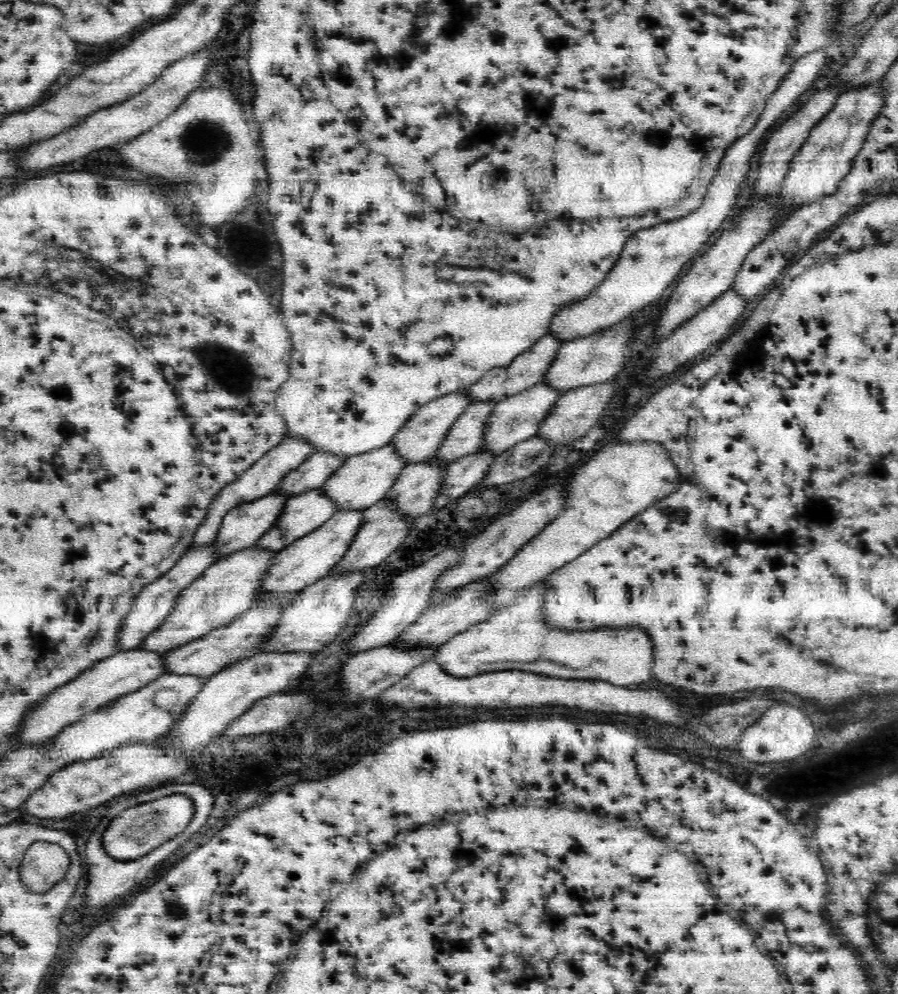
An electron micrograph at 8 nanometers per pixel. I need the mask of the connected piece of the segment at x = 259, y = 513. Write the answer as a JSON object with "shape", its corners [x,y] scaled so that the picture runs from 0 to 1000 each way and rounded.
{"shape":[[[304,494],[303,496],[281,503],[281,505],[274,505],[271,508],[259,511],[247,523],[245,533],[239,541],[239,552],[242,555],[242,561],[247,562],[252,559],[265,555],[265,553],[272,553],[278,549],[284,549],[286,543],[296,537],[296,534],[304,530],[304,527],[310,523],[313,518],[314,512],[317,510],[317,505],[323,501],[320,497],[313,497],[313,495]]]}

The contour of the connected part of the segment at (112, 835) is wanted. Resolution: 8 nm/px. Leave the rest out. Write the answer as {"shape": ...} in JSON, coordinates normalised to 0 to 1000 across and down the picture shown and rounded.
{"shape":[[[194,799],[183,801],[171,807],[154,809],[149,813],[143,813],[131,823],[125,823],[118,838],[115,840],[115,852],[117,856],[131,865],[151,865],[169,857],[171,853],[180,851],[185,845],[192,845],[200,837],[205,837],[207,829],[212,827],[216,819],[216,809],[209,801]]]}

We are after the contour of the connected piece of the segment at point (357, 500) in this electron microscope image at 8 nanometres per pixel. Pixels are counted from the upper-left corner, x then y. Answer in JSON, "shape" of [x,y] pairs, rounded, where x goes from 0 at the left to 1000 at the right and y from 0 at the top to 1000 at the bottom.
{"shape":[[[433,446],[413,455],[386,460],[367,482],[363,483],[363,487],[359,489],[360,496],[379,515],[381,513],[406,514],[429,501],[449,470],[449,463],[441,458],[440,451]]]}

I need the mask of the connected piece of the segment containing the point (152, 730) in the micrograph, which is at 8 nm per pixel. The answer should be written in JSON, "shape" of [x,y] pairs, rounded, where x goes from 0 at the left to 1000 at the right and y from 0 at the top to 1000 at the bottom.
{"shape":[[[185,677],[160,692],[121,705],[107,716],[95,718],[87,726],[70,732],[57,744],[63,755],[63,773],[69,775],[82,767],[105,765],[131,751],[171,746],[199,726],[229,685],[227,680]]]}

